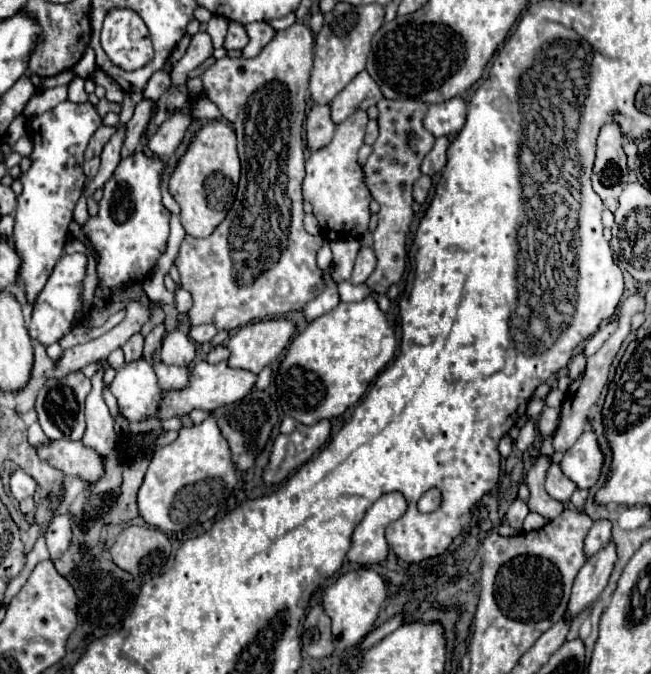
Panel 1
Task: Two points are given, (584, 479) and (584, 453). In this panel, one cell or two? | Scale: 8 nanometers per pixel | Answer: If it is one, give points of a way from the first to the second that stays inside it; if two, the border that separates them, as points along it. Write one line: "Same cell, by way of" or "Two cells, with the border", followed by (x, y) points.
Same cell, by way of (576, 465)

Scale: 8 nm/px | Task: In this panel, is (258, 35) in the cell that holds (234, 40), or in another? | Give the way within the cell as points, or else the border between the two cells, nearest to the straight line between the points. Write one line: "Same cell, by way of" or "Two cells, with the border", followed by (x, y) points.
Two cells, with the border (242, 50), (247, 46), (247, 43), (249, 43), (249, 36), (247, 35), (245, 26)

